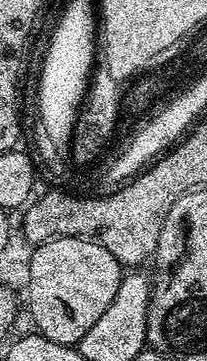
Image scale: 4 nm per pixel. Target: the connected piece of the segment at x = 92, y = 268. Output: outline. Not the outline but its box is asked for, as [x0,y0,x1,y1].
[27,236,124,345]

